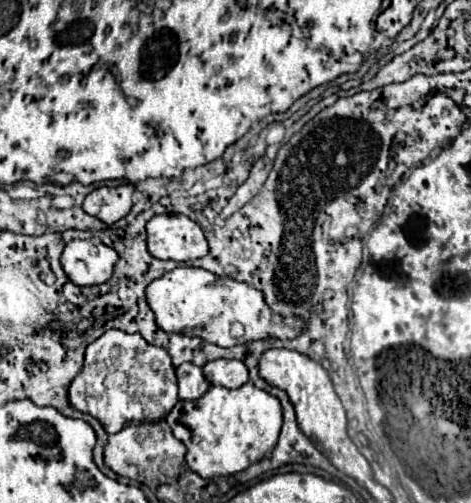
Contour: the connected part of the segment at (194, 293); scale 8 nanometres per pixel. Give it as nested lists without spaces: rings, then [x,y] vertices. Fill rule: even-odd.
[[[179,266],[171,272],[165,272],[161,278],[153,280],[147,290],[145,298],[149,308],[155,314],[157,326],[163,332],[177,332],[203,338],[205,342],[217,346],[235,346],[245,344],[251,340],[275,336],[275,338],[295,338],[303,330],[303,322],[297,316],[283,318],[281,324],[271,322],[271,310],[263,300],[263,294],[249,284],[235,282],[231,278],[215,276],[203,268],[187,268]],[[231,322],[241,322],[245,334],[241,338],[231,336]]]

